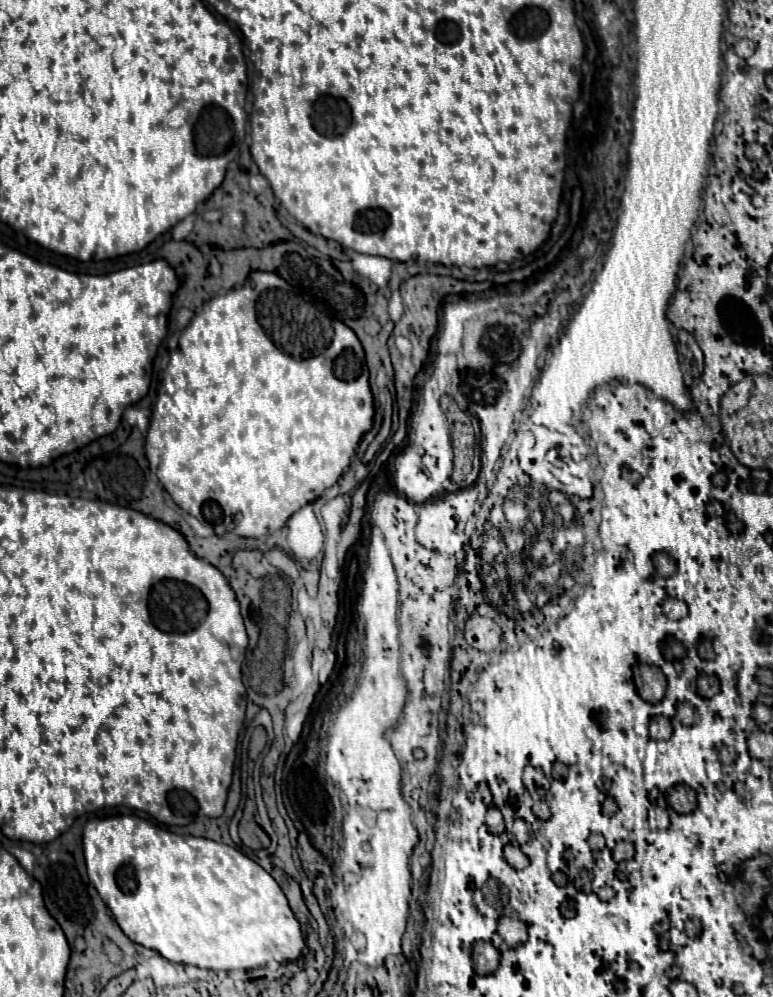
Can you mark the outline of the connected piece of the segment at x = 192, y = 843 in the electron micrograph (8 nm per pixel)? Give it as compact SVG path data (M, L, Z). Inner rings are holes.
M116 815L86 823L84 857L88 877L120 929L134 943L158 951L172 963L186 963L212 971L250 969L272 959L298 959L306 947L300 923L290 911L278 883L237 847L202 837L176 835L136 815Z

